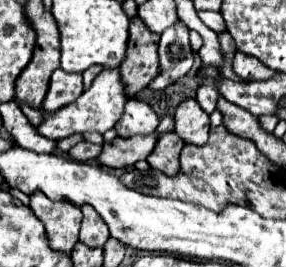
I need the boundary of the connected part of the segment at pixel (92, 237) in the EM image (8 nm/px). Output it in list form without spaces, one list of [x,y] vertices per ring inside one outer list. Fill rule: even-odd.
[[[84,205],[82,213],[84,213],[84,219],[80,229],[80,241],[86,243],[88,247],[102,247],[110,237],[108,225],[100,221],[100,215],[96,213],[96,209],[92,209],[92,205]]]

